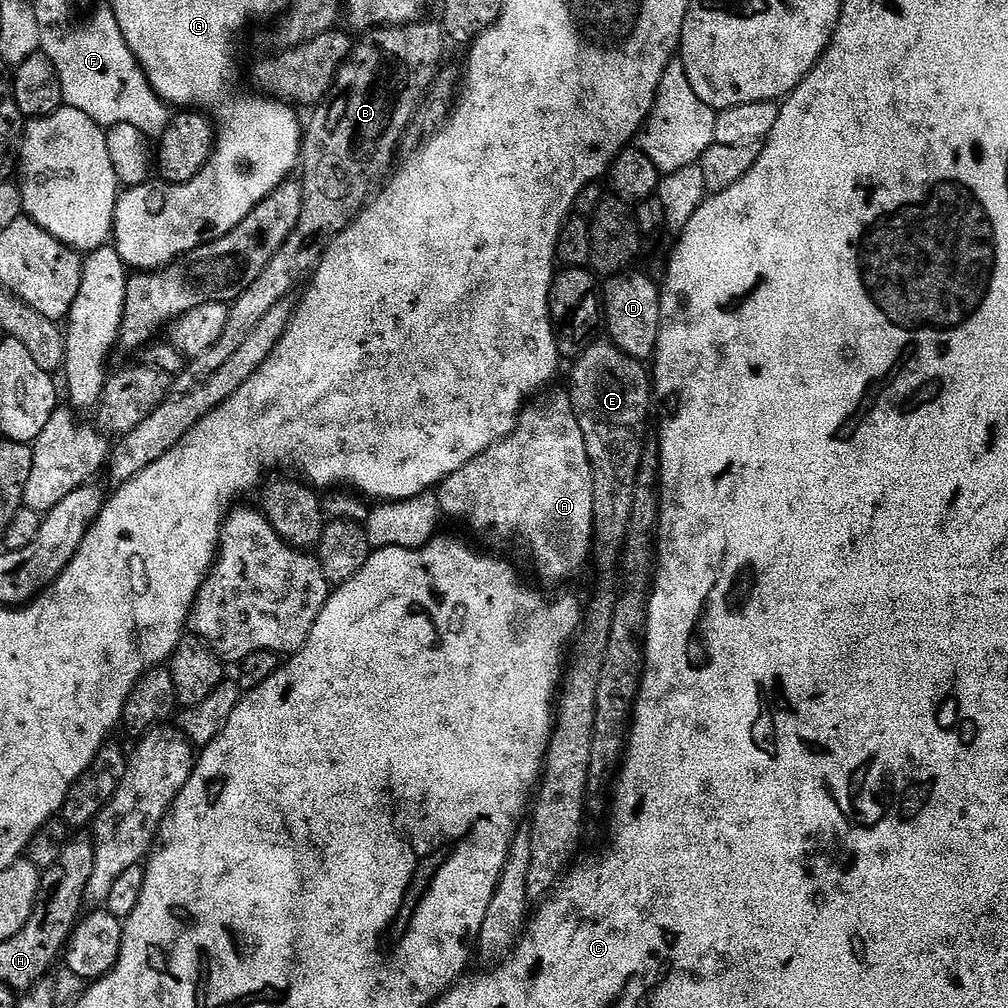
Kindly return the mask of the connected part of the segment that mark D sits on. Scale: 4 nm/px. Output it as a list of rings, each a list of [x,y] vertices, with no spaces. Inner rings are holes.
[[[617,274],[602,288],[602,324],[608,327],[607,339],[627,356],[648,362],[655,357],[660,333],[660,288],[648,276]]]

